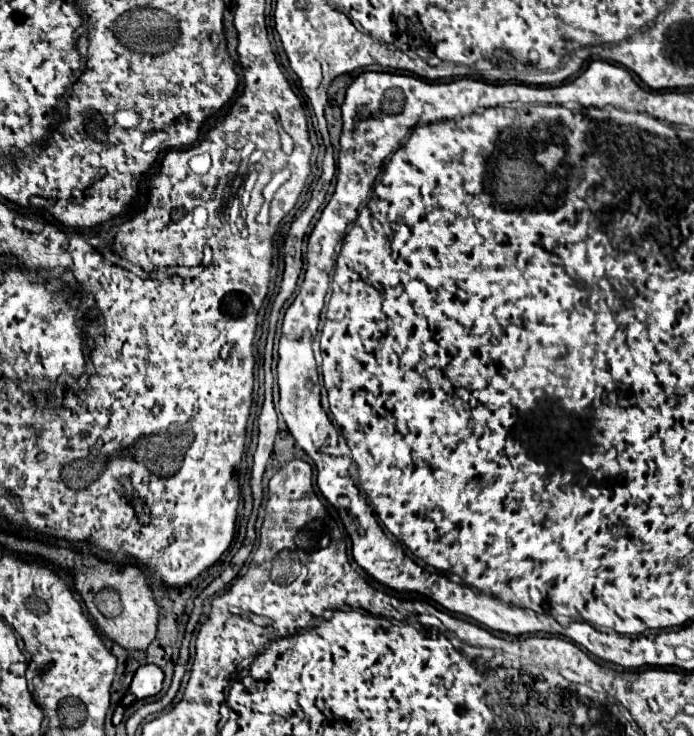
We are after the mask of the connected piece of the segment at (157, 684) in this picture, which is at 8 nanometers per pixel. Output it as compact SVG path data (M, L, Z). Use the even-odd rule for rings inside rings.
M154 664L140 666L130 684L130 694L134 694L140 700L156 696L162 690L162 680L164 680L164 674L158 666L154 666Z

